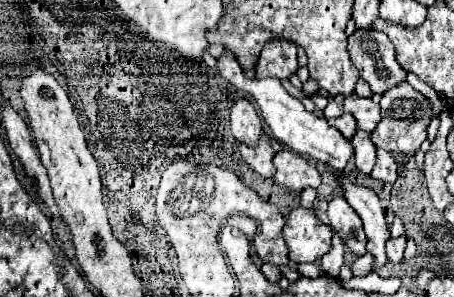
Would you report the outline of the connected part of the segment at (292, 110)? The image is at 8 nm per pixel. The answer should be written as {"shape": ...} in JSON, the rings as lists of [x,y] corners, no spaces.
{"shape":[[[223,54],[217,62],[217,70],[239,90],[243,90],[261,110],[263,120],[267,122],[267,126],[271,128],[273,136],[277,140],[281,140],[283,144],[287,144],[291,150],[295,150],[297,154],[309,156],[317,162],[325,162],[331,164],[335,170],[343,170],[347,166],[347,162],[353,156],[353,144],[349,140],[345,140],[345,136],[341,136],[341,132],[337,132],[337,128],[329,126],[329,122],[325,118],[315,116],[315,112],[307,112],[301,104],[299,98],[291,96],[283,84],[279,80],[273,78],[265,78],[265,80],[257,80],[257,78],[247,78],[243,68],[237,64],[233,54]]]}

